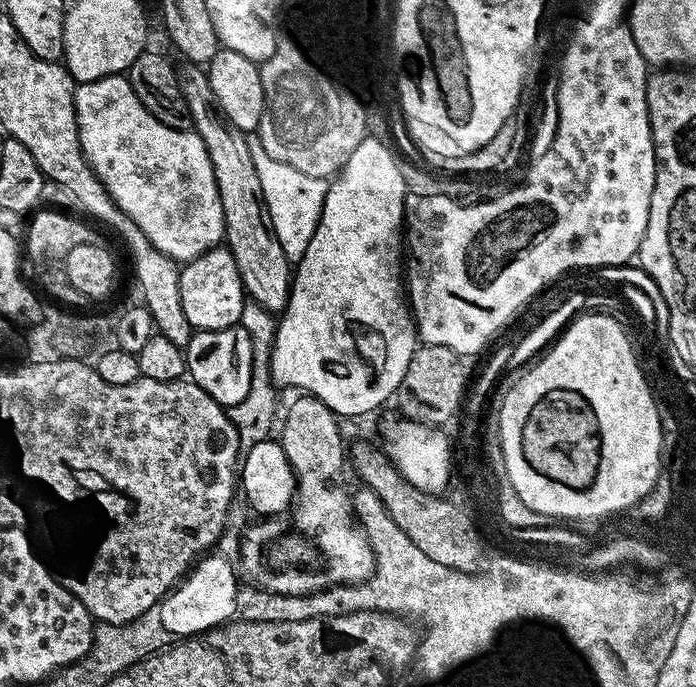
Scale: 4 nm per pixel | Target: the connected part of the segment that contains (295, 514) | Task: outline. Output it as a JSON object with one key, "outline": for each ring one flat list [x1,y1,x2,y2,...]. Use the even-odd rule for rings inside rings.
{"outline":[[300,399,304,400,289,410,282,435,284,453,292,463,294,495,283,514,257,519,253,528,245,530,240,544,240,562,238,560,239,571,247,583,278,595,304,596,341,584,358,584,371,575,376,564,370,542,352,511,349,489,339,488,340,471,346,468,346,440,340,437,340,428,336,425,338,417,321,400]]}

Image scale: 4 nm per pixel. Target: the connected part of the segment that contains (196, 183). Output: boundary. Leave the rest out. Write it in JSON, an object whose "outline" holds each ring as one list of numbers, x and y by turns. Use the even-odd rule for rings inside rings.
{"outline":[[124,74,77,84,74,110,80,148,92,172,104,184,108,197,135,222,158,251,177,262,187,262,224,240,222,202,218,198,210,154,206,154,206,146,202,146,202,138,198,138,195,130,174,130,158,122,158,118,138,102,138,94,134,94,134,86,130,86]]}

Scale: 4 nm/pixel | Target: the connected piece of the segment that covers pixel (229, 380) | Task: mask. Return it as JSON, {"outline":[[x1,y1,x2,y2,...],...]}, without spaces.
{"outline":[[244,328,197,331,184,349,184,362,192,383,202,386,202,390,206,390,206,394,226,410,247,397,251,380,251,346,250,335]]}

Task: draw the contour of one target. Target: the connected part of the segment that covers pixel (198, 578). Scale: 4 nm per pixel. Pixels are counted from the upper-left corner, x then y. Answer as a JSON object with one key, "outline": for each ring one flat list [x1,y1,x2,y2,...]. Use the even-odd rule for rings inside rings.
{"outline":[[213,554,201,557,179,585,157,605,165,635,176,636,174,638,201,635,235,617,240,585,235,565,226,557]]}

